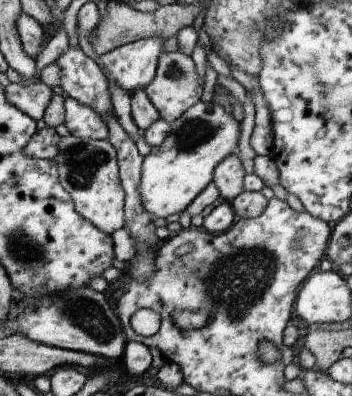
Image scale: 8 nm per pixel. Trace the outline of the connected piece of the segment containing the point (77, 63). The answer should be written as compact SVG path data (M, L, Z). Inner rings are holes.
M71 48L61 55L55 62L61 66L61 88L72 99L77 99L81 104L90 106L97 111L107 125L107 116L112 110L112 98L110 96L110 84L96 58L88 57L80 48Z

